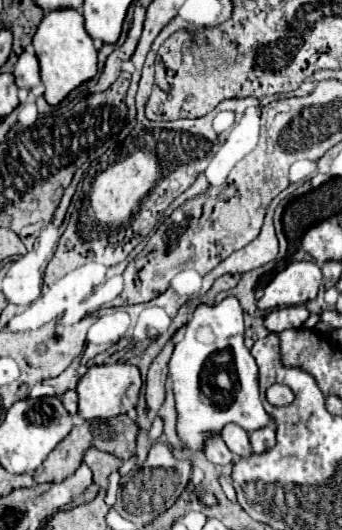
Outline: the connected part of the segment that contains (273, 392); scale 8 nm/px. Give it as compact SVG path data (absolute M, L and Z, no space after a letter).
M275 383L275 385L271 385L267 389L267 401L271 405L275 405L275 407L285 407L285 405L293 403L293 399L295 399L295 395L293 395L293 391L287 385Z

